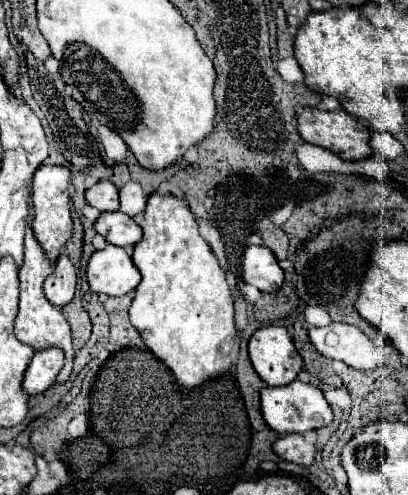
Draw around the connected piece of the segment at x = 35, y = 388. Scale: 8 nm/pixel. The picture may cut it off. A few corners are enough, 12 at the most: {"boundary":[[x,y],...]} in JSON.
{"boundary":[[59,347],[37,351],[25,371],[25,391],[43,393],[63,367]]}

